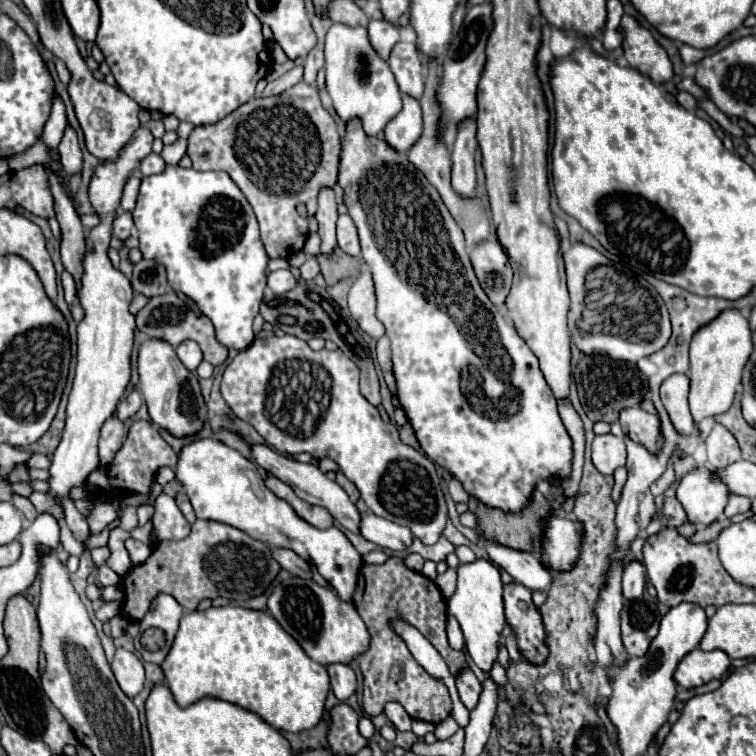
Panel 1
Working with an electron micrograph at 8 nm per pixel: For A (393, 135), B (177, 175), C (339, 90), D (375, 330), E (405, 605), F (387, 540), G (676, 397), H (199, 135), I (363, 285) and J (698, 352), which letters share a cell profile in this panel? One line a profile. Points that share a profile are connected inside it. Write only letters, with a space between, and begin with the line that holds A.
A
B
C
D I
E
F
G
H
J

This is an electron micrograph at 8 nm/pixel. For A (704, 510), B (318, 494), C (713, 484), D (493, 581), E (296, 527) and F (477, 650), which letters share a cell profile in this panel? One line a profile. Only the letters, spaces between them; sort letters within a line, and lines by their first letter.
A C
B
D F
E

